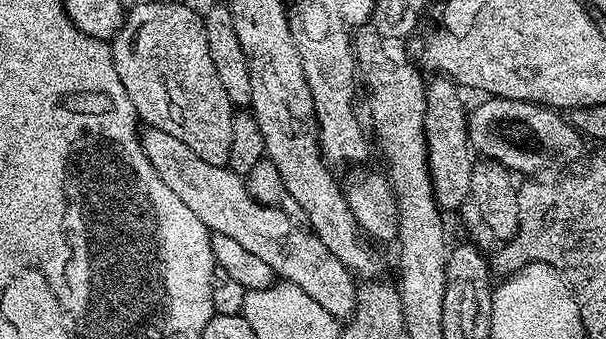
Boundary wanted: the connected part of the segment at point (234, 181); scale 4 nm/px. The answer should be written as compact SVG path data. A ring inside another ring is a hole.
M165 132L163 145L147 145L144 151L150 165L164 180L165 185L180 196L181 203L193 211L212 233L228 235L229 238L236 240L245 251L249 251L251 255L256 255L257 259L268 264L278 278L299 286L338 321L346 320L354 314L359 290L354 283L356 282L354 274L327 249L310 228L301 223L299 225L287 212L281 210L280 206L260 203L249 193L246 180L240 174L228 166L206 163L205 159L194 154L175 135Z

